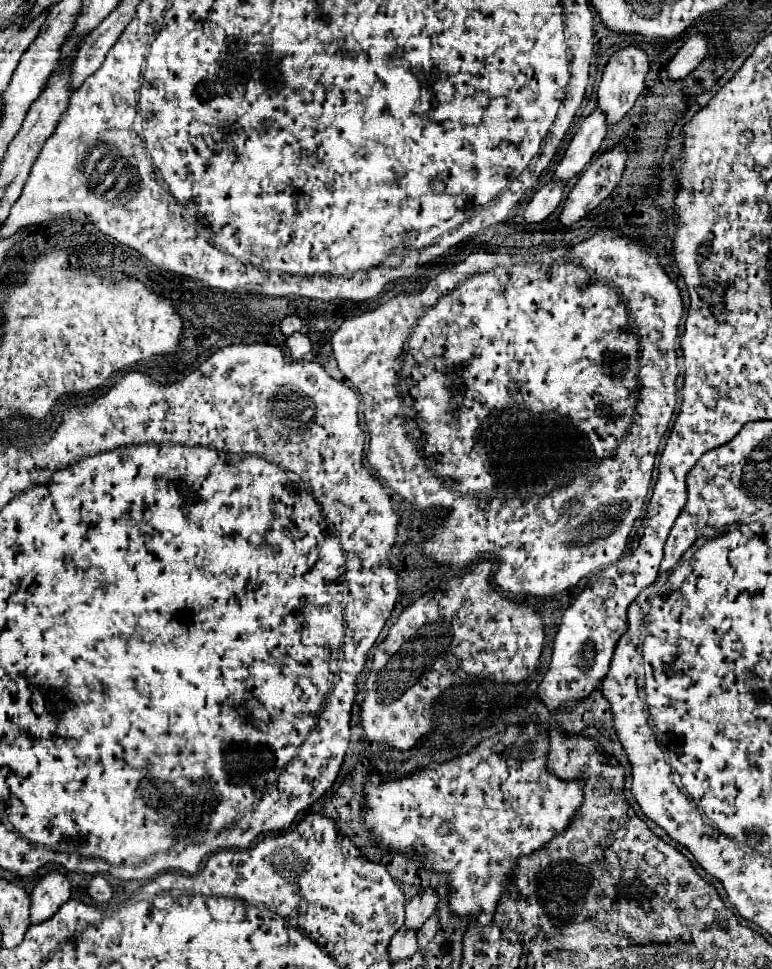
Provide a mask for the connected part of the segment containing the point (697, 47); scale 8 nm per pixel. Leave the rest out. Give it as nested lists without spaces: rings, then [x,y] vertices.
[[[698,33],[694,37],[690,37],[680,47],[680,51],[674,55],[674,59],[670,61],[668,77],[672,81],[676,81],[676,79],[684,79],[690,71],[694,71],[698,67],[698,63],[706,57],[708,43],[710,43],[710,35],[706,35],[706,33]]]

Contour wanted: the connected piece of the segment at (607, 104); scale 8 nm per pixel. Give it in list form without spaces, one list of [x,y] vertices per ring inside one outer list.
[[[628,45],[624,49],[618,49],[608,59],[602,83],[598,87],[598,109],[602,109],[606,113],[608,125],[618,123],[632,109],[632,105],[636,103],[638,95],[644,91],[644,81],[646,81],[648,69],[650,69],[648,55],[646,55],[644,49],[640,49],[636,45]]]

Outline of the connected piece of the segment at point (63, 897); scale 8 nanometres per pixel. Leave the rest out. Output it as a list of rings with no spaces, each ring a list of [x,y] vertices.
[[[50,871],[48,875],[44,875],[30,893],[32,923],[42,923],[44,919],[50,919],[60,909],[60,905],[70,899],[70,895],[72,885],[66,875],[62,875],[60,871]]]

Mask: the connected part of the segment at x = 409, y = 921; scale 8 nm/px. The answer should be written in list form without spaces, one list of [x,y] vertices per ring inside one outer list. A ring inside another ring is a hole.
[[[426,889],[422,893],[416,893],[410,903],[406,905],[406,919],[404,919],[404,927],[408,929],[418,929],[422,927],[428,917],[434,913],[436,909],[436,893],[432,889]]]

